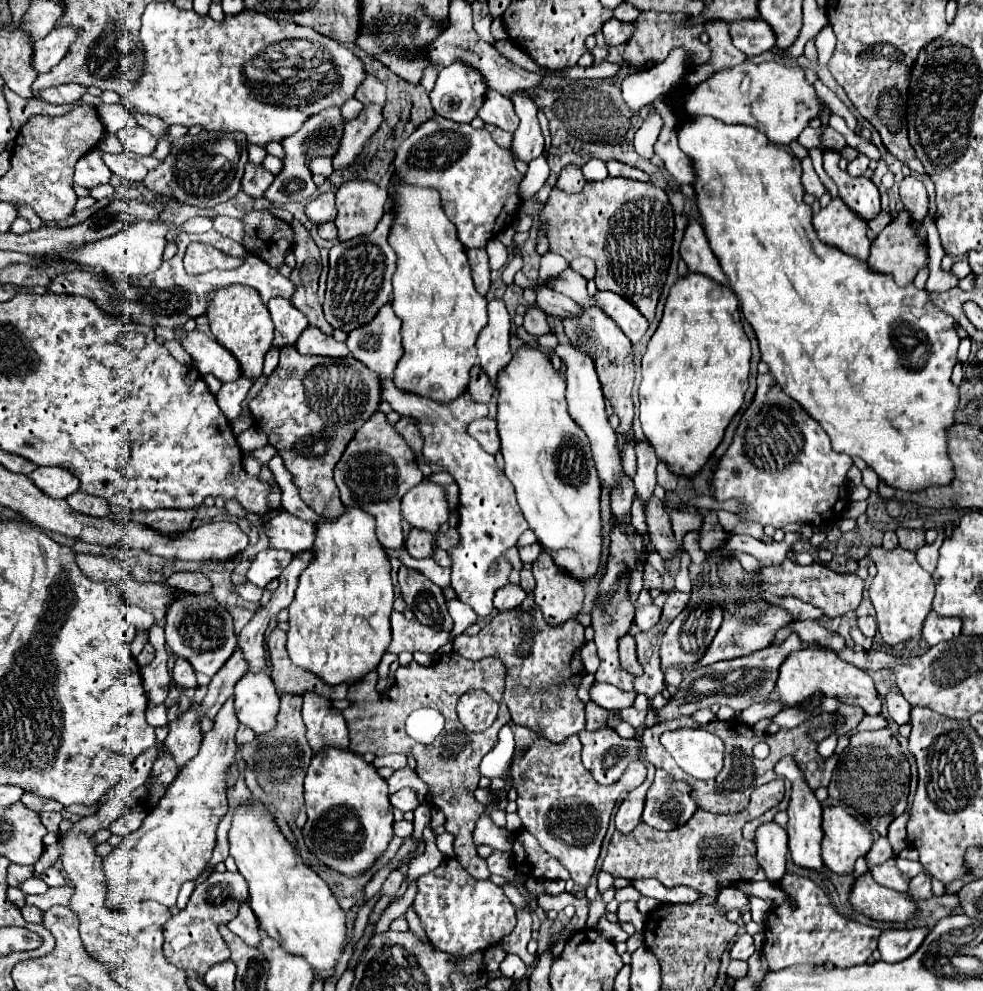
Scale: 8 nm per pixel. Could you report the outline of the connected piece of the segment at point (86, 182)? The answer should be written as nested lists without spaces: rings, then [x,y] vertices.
[[[92,149],[88,155],[84,155],[76,163],[74,183],[82,185],[86,189],[108,183],[110,177],[112,177],[112,171],[106,167],[106,163],[102,163],[102,151],[100,149]]]

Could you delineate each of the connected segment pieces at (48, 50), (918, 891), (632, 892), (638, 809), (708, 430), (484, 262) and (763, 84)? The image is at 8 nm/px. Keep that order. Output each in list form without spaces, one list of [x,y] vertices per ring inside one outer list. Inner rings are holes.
[[[54,27],[44,39],[34,43],[34,69],[38,73],[50,71],[58,61],[64,59],[66,51],[70,51],[74,39],[78,39],[78,31],[74,31],[74,27]]]
[[[920,873],[918,877],[910,879],[910,899],[912,901],[922,901],[932,897],[932,889],[930,889],[930,877],[926,877],[924,873]]]
[[[632,885],[630,887],[624,887],[624,889],[616,889],[616,899],[622,903],[622,901],[638,901],[642,895],[640,891],[636,891]]]
[[[648,767],[648,777],[646,781],[636,787],[634,791],[630,791],[626,795],[626,799],[622,801],[614,821],[616,821],[616,829],[620,829],[622,833],[630,833],[638,823],[640,823],[640,815],[642,815],[642,807],[644,807],[644,799],[646,799],[646,791],[650,787],[650,783],[654,781],[654,767]]]
[[[694,217],[688,219],[680,257],[690,271],[672,285],[662,321],[648,341],[638,401],[644,435],[654,445],[658,459],[668,463],[676,475],[692,477],[720,445],[724,429],[742,407],[749,387],[750,341],[740,321],[738,299],[728,285],[722,285],[726,275]]]
[[[469,249],[467,250],[470,265],[472,265],[472,278],[476,291],[486,295],[490,289],[490,268],[488,257],[484,249]]]
[[[742,63],[734,69],[722,69],[716,75],[692,87],[684,103],[686,115],[710,115],[724,123],[742,123],[762,131],[772,143],[788,145],[820,113],[820,99],[812,85],[806,83],[802,69],[790,69],[778,63],[760,63],[750,67]]]

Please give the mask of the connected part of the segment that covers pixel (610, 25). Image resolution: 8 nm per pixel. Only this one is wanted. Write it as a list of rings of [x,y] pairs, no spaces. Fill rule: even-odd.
[[[608,19],[602,25],[602,33],[604,33],[604,39],[606,39],[608,47],[618,47],[618,45],[628,41],[628,37],[632,33],[632,25],[630,23],[622,23],[618,19]]]

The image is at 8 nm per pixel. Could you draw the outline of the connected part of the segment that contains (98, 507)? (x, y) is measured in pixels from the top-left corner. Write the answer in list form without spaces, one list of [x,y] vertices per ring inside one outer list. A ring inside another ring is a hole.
[[[76,491],[70,497],[66,497],[68,505],[74,507],[74,511],[84,513],[84,515],[92,515],[92,517],[108,517],[110,505],[106,503],[106,499],[102,497],[94,497],[94,495],[86,495],[84,491]]]

